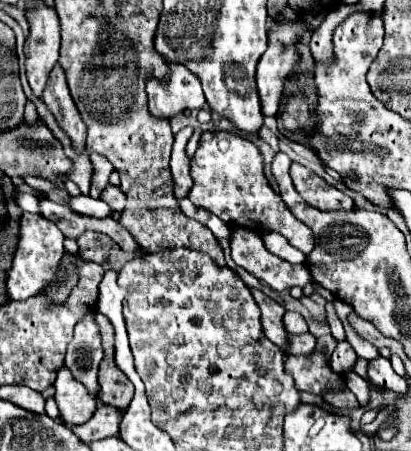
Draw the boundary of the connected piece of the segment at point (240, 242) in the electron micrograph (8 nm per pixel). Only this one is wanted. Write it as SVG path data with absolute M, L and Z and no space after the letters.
M235 228L231 236L231 258L237 266L251 272L255 278L267 282L273 290L283 292L293 286L307 286L311 282L311 274L307 274L307 266L293 266L291 262L283 262L283 258L275 258L265 246L259 234L247 228Z

